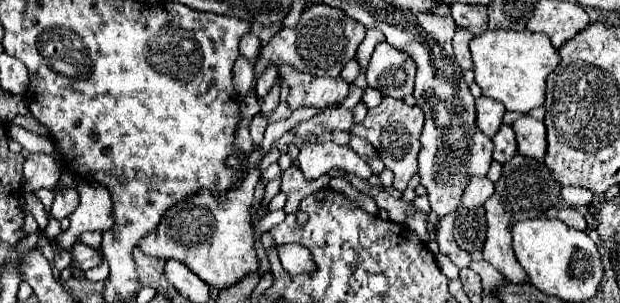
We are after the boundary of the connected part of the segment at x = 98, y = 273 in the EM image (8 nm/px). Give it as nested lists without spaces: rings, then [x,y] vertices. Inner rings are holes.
[[[98,249],[98,250],[99,250],[99,252],[101,253],[101,255],[102,255],[102,257],[103,257],[103,260],[102,260],[102,262],[101,262],[101,265],[97,265],[97,267],[93,267],[93,269],[89,269],[89,271],[85,271],[85,277],[87,277],[87,279],[91,279],[91,281],[101,281],[101,279],[105,279],[105,277],[109,277],[109,265],[107,265],[107,260],[104,258],[103,253],[102,253],[102,251],[101,251],[101,249]]]

